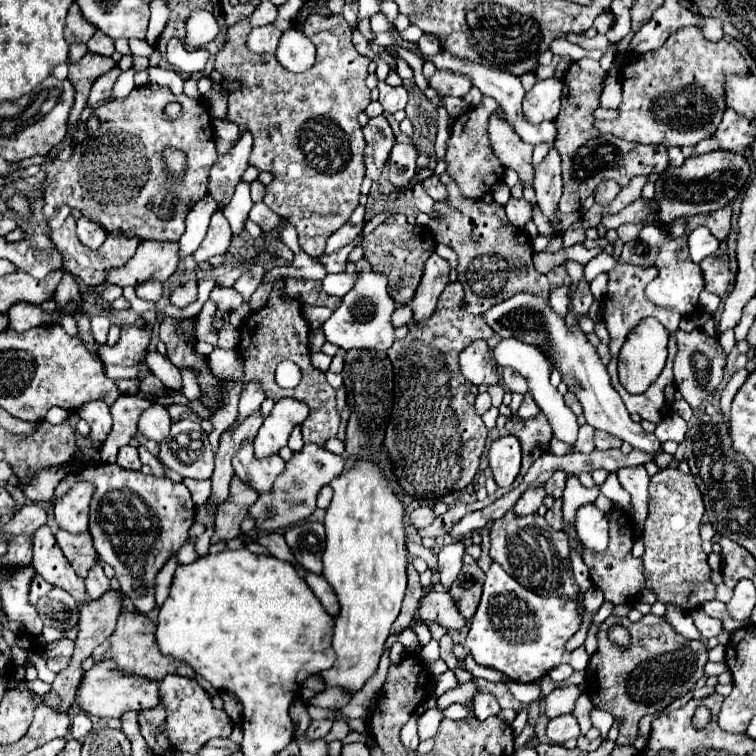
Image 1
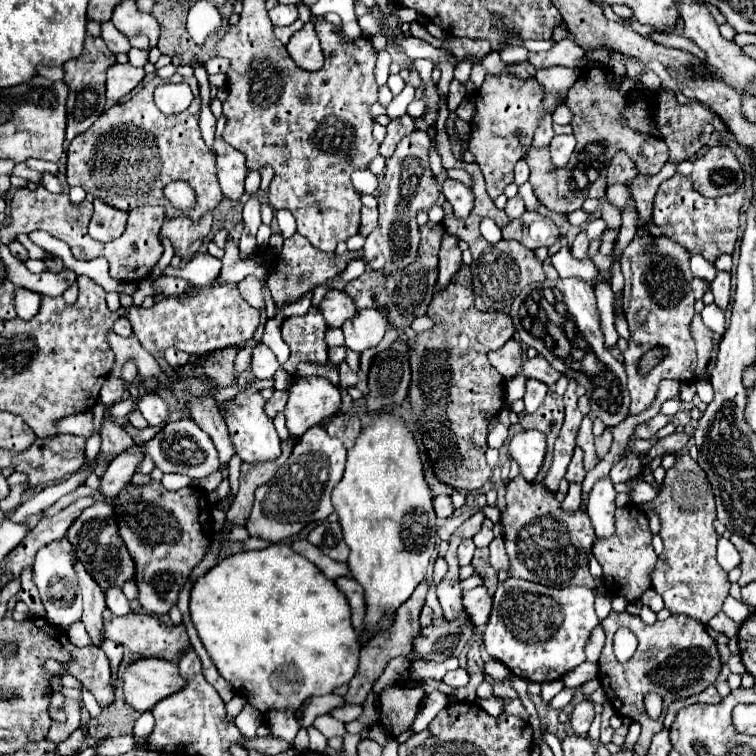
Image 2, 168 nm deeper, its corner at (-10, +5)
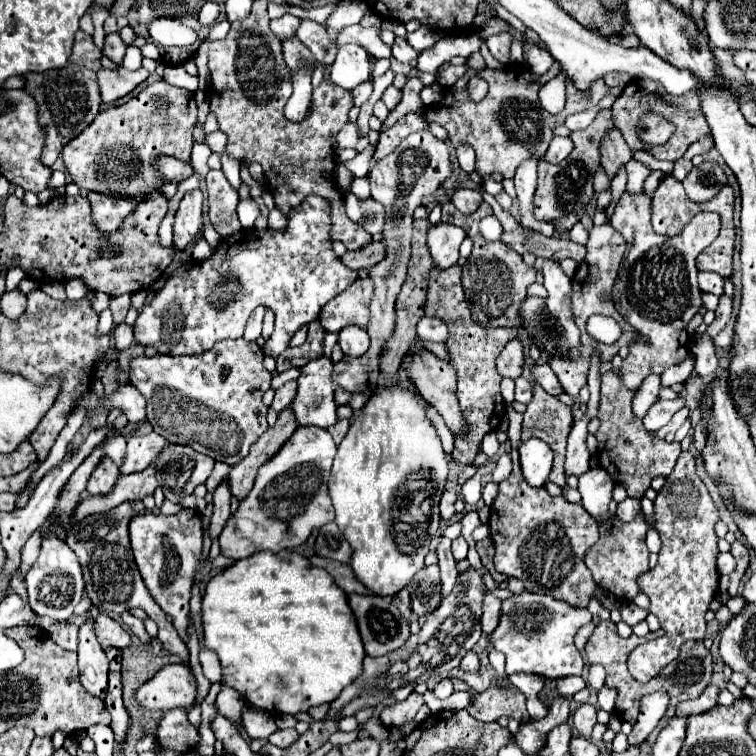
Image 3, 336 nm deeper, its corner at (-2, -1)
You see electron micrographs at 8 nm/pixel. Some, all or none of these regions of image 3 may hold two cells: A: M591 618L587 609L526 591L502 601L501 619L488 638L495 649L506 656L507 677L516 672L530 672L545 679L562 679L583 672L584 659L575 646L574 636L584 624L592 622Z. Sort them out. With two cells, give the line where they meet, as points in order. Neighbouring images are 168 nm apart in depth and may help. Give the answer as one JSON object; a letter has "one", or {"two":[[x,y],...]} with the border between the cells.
{"A":"one"}

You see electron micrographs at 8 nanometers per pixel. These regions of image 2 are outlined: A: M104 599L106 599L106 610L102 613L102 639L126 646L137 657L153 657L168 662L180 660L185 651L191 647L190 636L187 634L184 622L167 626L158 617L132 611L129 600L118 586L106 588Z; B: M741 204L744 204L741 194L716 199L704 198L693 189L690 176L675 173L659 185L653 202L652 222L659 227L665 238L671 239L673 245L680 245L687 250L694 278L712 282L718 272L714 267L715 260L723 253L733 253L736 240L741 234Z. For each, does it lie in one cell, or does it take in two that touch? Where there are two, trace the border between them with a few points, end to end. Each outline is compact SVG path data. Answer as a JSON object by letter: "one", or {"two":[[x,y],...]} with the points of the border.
{"A":{"two":[[106,609],[116,615],[122,615],[129,610],[131,611]]},"B":{"two":[[690,256],[699,254],[713,263]]}}

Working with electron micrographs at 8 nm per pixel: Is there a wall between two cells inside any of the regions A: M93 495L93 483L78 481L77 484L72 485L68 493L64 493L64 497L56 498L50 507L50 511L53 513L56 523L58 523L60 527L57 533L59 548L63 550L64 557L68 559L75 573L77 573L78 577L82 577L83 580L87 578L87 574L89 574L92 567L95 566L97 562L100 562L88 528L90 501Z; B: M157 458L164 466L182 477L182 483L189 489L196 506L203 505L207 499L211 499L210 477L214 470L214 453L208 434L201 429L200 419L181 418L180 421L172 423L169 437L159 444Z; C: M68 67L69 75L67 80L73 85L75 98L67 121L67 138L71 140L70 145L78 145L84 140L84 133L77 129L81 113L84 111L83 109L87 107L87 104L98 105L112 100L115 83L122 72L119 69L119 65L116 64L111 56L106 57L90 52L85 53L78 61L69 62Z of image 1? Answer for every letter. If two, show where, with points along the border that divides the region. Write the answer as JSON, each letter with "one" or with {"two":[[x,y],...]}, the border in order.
{"A":{"two":[[60,528],[71,532],[88,529]]},"B":{"two":[[182,478],[196,479],[209,479]]},"C":{"two":[[116,64],[104,72],[90,86],[87,98],[88,103]]}}

